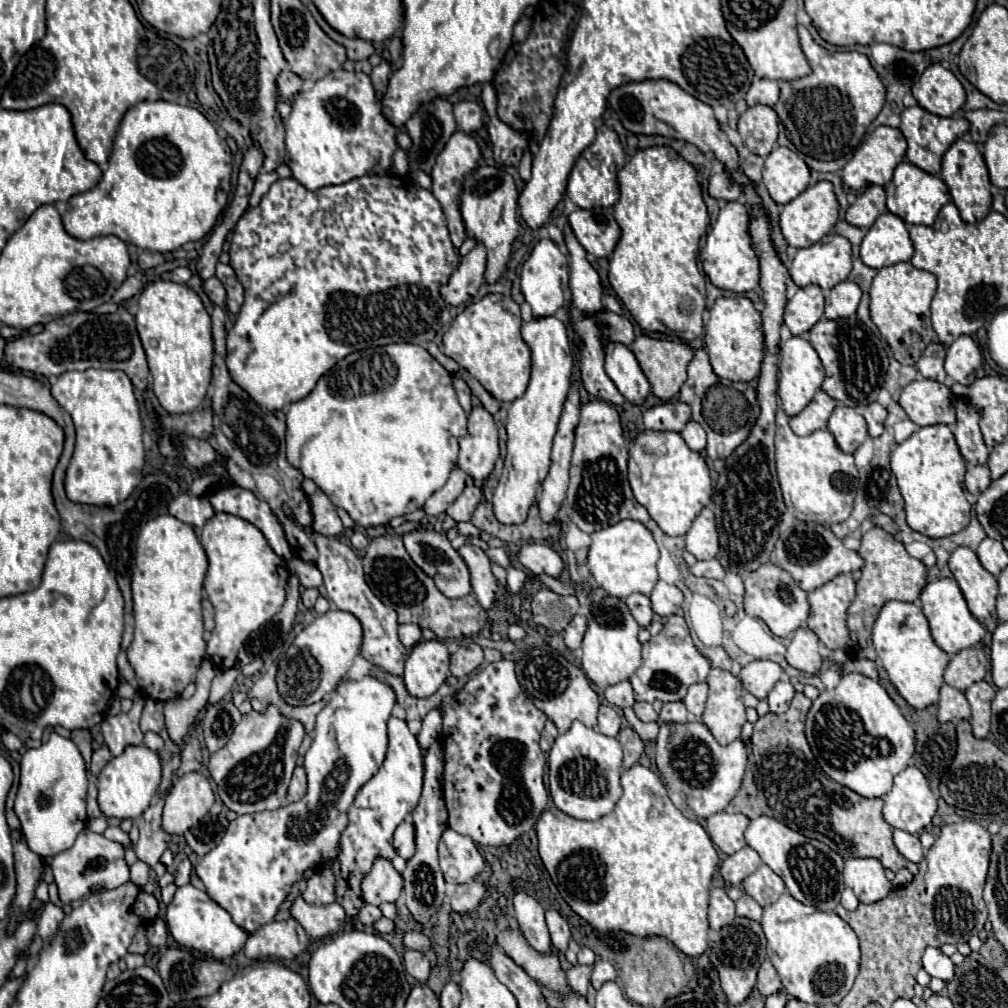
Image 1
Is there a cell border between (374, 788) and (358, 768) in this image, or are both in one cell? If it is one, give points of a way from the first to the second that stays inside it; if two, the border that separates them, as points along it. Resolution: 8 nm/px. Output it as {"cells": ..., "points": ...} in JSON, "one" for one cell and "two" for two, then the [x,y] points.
{"cells":"two","points":[[343,833],[348,827],[349,809],[352,807],[360,788],[378,772],[380,766],[384,763],[389,744],[387,737],[388,723]]}

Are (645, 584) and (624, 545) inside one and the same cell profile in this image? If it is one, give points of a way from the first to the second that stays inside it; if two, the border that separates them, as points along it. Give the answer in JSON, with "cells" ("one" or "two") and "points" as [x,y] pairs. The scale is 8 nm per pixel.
{"cells":"one","points":[[638,568],[616,554]]}

